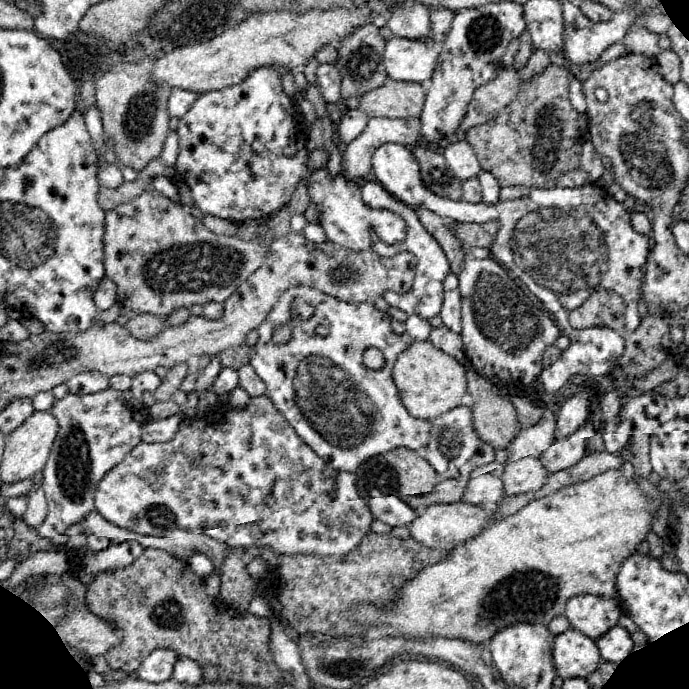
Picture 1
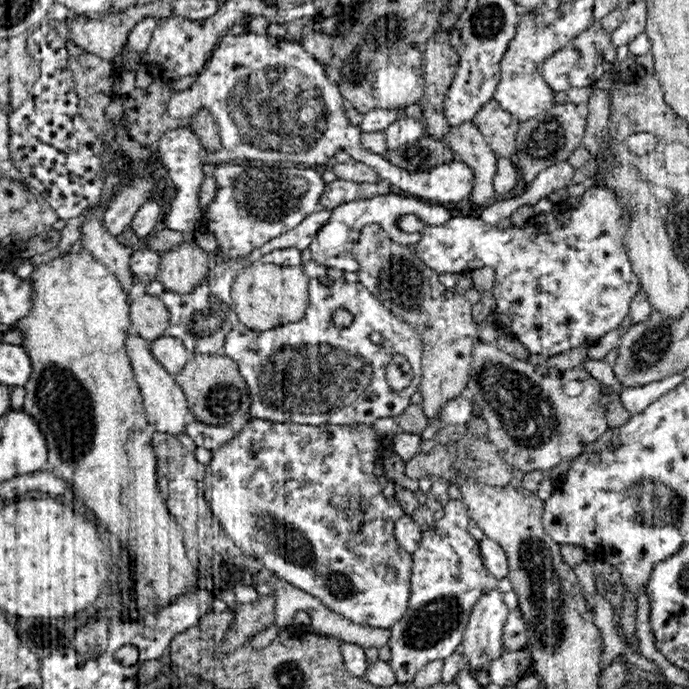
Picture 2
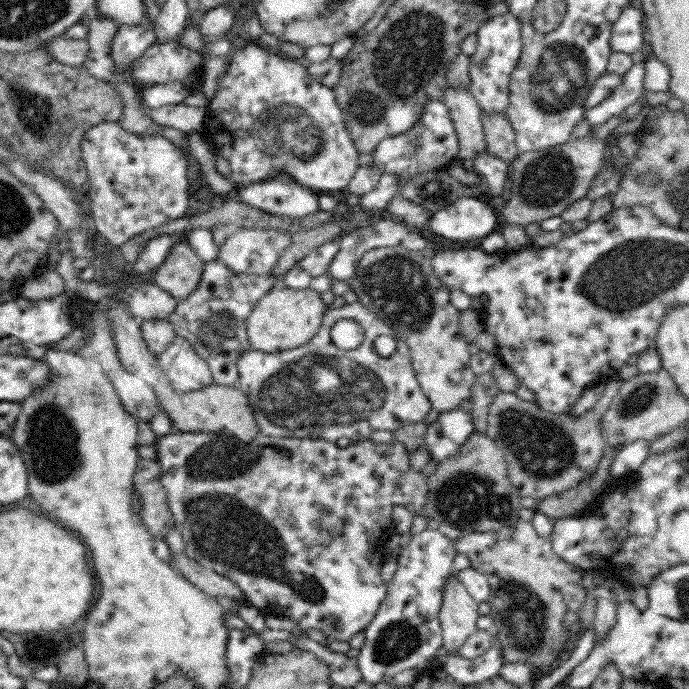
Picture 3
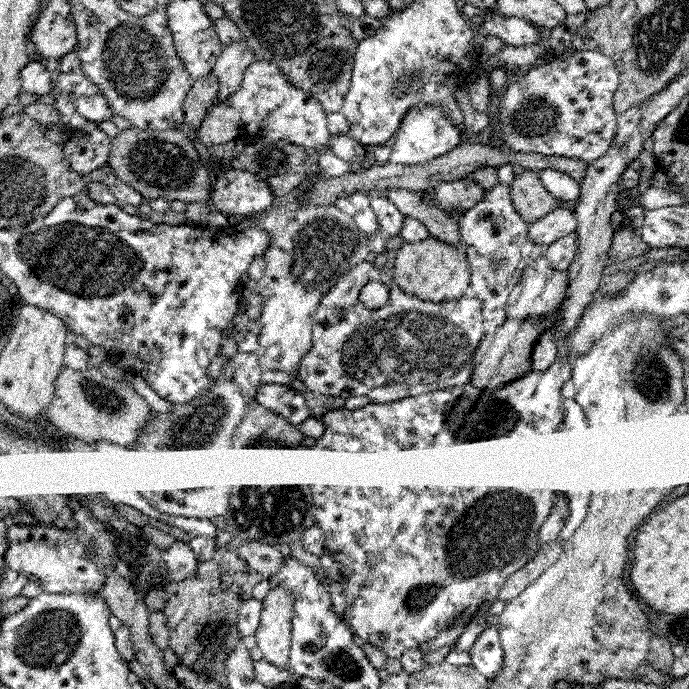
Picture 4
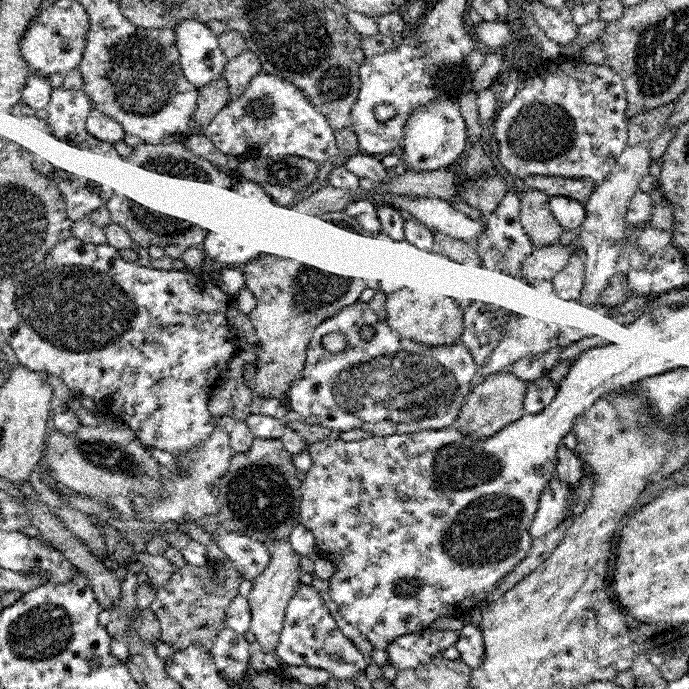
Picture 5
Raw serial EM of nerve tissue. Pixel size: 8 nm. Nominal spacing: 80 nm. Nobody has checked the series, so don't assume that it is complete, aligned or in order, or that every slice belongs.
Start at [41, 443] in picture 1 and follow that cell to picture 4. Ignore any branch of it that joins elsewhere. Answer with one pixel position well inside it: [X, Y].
[274, 638]

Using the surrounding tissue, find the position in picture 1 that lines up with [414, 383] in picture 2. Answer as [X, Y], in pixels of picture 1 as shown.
[265, 329]

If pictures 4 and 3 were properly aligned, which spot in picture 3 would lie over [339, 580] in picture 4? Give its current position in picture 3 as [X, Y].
[384, 560]

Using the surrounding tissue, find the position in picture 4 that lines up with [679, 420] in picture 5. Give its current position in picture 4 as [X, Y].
[681, 368]

